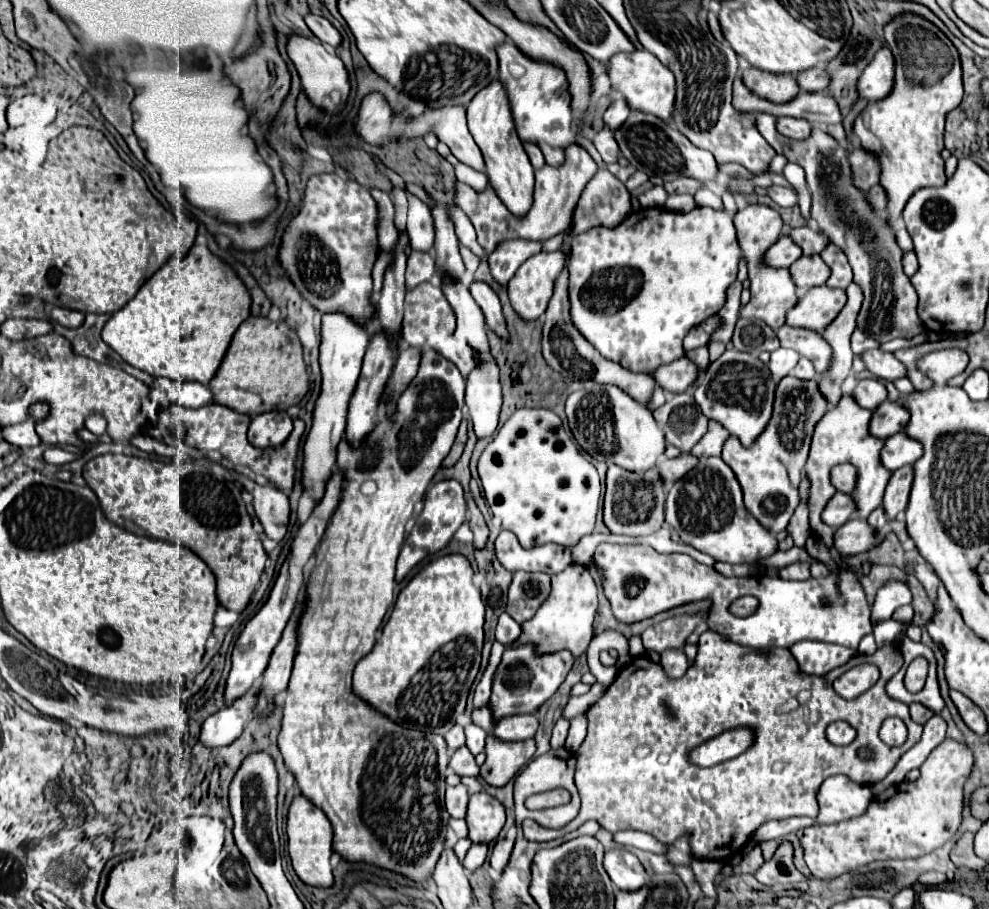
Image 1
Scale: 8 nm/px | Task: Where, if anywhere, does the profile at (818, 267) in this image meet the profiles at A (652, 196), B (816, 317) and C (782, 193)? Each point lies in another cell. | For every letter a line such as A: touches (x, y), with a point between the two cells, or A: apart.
A: apart
B: touches (812, 287)
C: apart

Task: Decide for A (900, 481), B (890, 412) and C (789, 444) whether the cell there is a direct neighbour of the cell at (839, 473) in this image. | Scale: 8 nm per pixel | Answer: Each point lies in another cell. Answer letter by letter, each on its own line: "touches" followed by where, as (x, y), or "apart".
A: apart
B: apart
C: apart

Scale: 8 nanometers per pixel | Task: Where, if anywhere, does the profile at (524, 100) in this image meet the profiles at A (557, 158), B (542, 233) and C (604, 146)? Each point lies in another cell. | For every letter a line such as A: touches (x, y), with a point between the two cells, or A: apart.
A: touches (550, 145)
B: touches (585, 150)
C: touches (599, 153)

